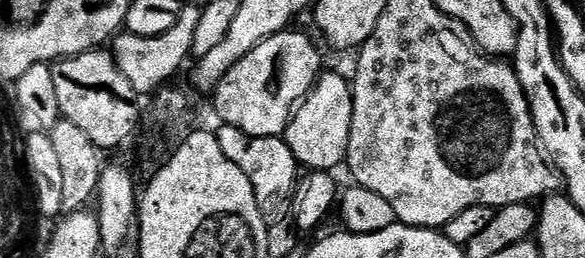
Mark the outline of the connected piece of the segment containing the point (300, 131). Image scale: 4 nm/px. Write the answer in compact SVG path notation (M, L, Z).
M319 74L314 88L295 106L284 132L286 144L292 149L296 161L310 171L333 172L334 167L343 166L352 125L354 96L347 76L345 79L342 75L326 74Z

